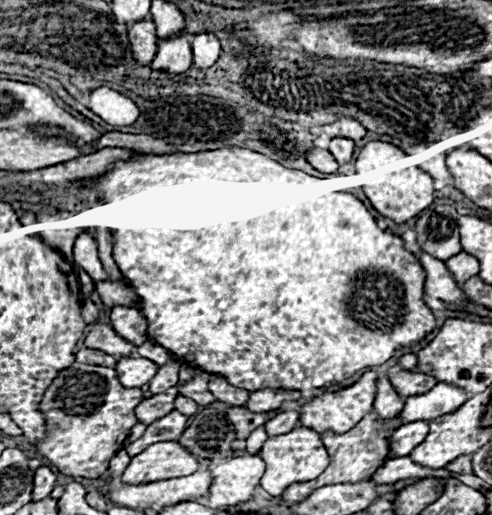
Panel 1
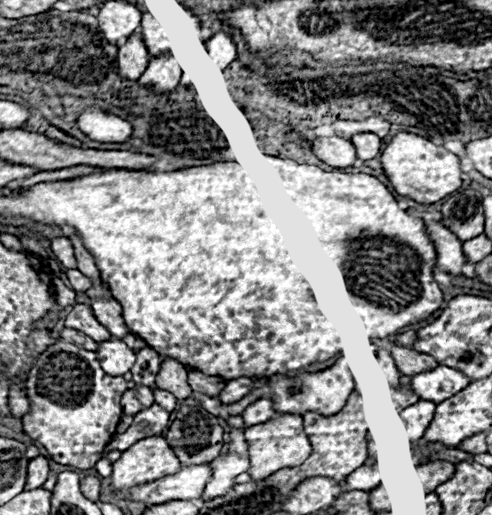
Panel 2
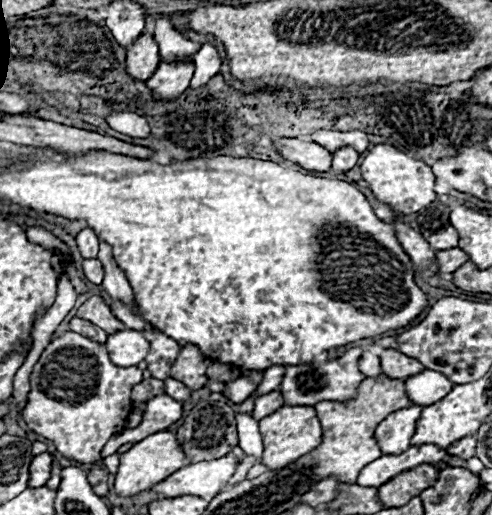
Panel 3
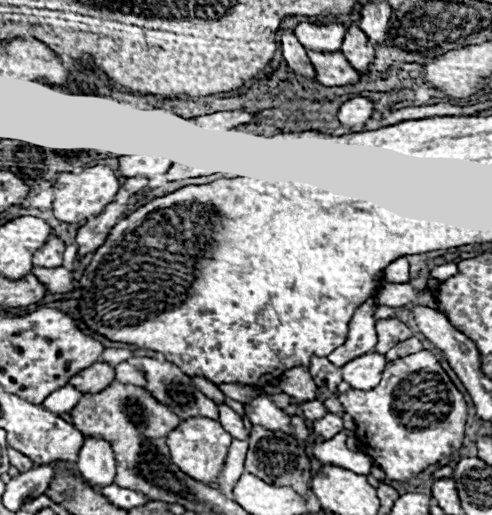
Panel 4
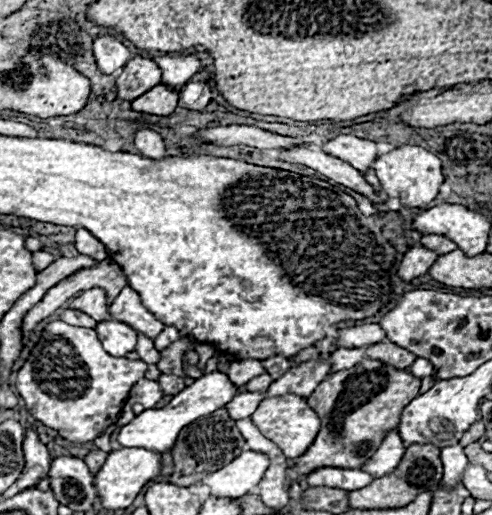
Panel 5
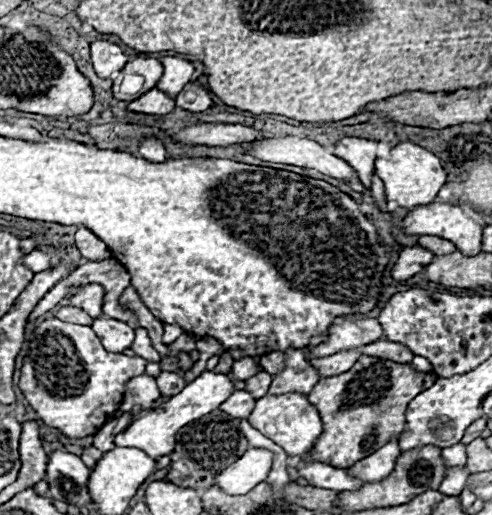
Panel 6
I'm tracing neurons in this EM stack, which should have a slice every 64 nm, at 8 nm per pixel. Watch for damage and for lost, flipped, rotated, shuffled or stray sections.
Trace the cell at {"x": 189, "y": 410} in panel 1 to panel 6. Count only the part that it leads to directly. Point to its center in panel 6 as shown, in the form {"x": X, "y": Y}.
{"x": 169, "y": 383}

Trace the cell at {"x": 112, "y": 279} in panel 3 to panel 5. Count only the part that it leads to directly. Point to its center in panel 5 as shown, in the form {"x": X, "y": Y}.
{"x": 128, "y": 308}

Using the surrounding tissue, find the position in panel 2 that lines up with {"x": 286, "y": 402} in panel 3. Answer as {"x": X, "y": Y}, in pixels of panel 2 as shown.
{"x": 272, "y": 409}

